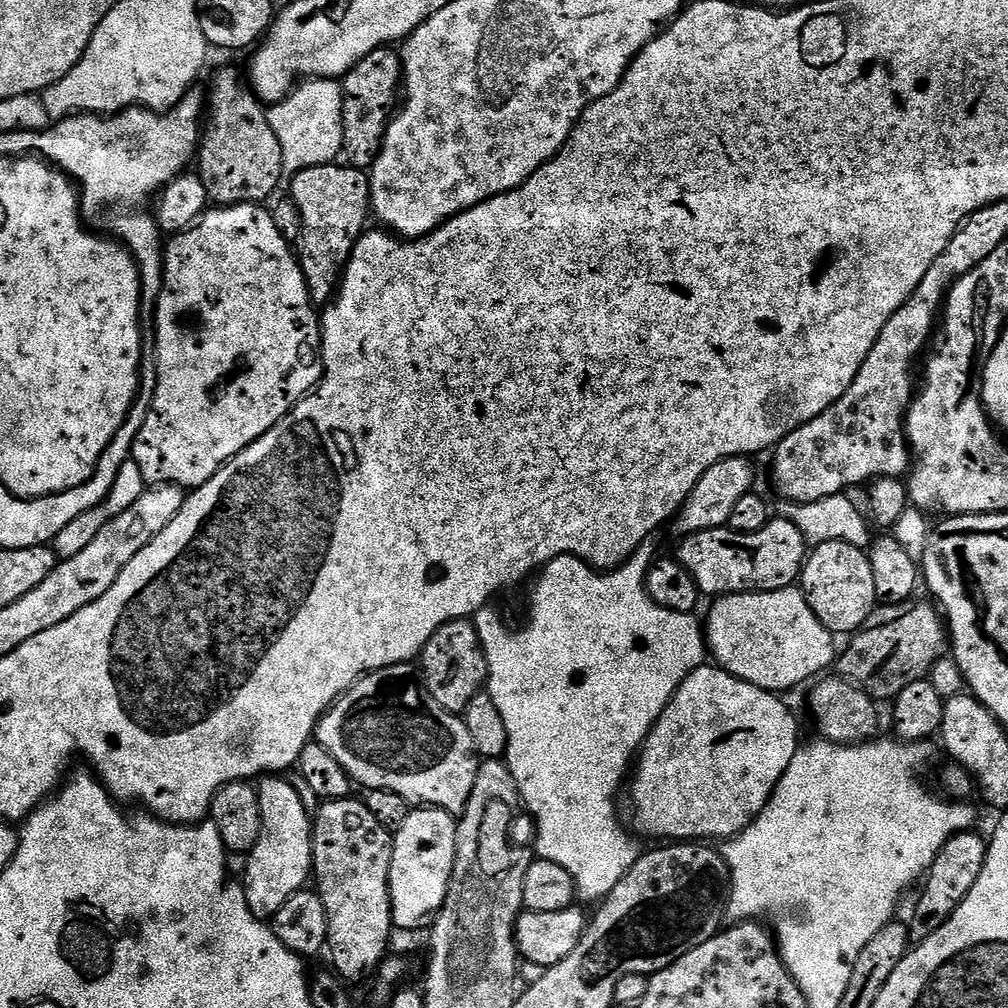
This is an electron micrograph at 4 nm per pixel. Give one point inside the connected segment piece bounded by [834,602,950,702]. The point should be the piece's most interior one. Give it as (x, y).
(882, 662)

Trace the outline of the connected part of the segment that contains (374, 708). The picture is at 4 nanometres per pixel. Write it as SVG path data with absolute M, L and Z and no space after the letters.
M411 663L395 664L389 668L383 668L377 672L369 672L368 675L360 677L327 712L320 718L319 724L316 726L314 733L315 743L320 744L330 754L334 754L334 758L338 758L338 762L348 775L352 777L357 785L360 784L364 790L377 788L378 790L390 790L394 794L398 794L403 800L408 801L412 806L423 806L425 808L440 808L443 812L451 812L459 814L464 811L466 802L470 798L470 794L474 790L474 778L478 774L482 763L481 757L476 755L474 750L474 742L470 739L470 730L466 730L463 719L457 713L442 710L442 706L438 706L438 702L434 702L434 698L428 693L428 689L424 687L421 677L412 669Z

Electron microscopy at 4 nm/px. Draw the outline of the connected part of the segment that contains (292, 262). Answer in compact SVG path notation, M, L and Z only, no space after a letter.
M230 204L216 206L204 213L202 219L186 232L173 235L164 250L164 285L156 312L156 393L152 396L152 409L140 424L140 433L131 441L131 459L139 464L144 483L148 486L174 484L185 490L195 490L211 480L219 468L224 467L243 448L249 448L258 438L266 435L282 417L287 416L295 404L300 403L320 383L324 376L324 362L320 354L320 321L317 305L308 293L308 281L300 266L293 245L278 230L271 211L258 204Z

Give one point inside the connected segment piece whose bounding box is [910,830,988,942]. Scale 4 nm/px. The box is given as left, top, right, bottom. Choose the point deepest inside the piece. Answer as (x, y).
(954, 869)

